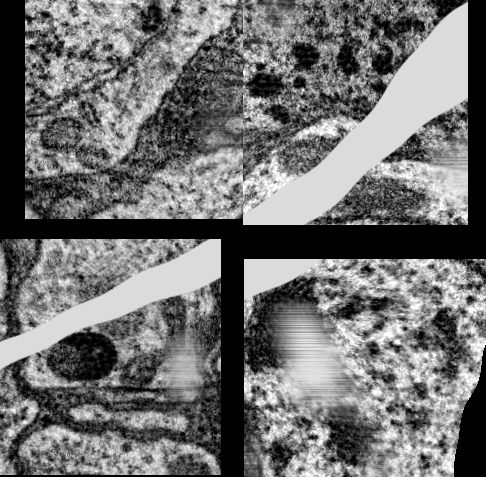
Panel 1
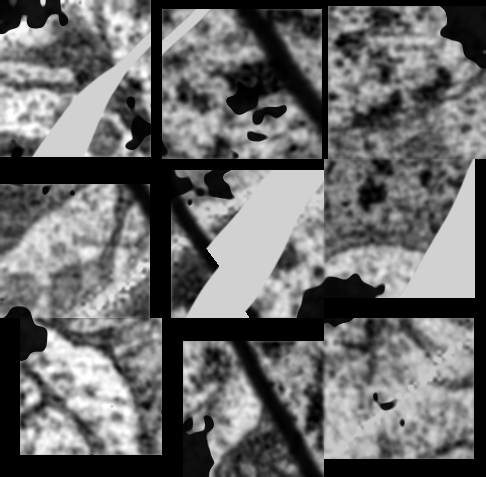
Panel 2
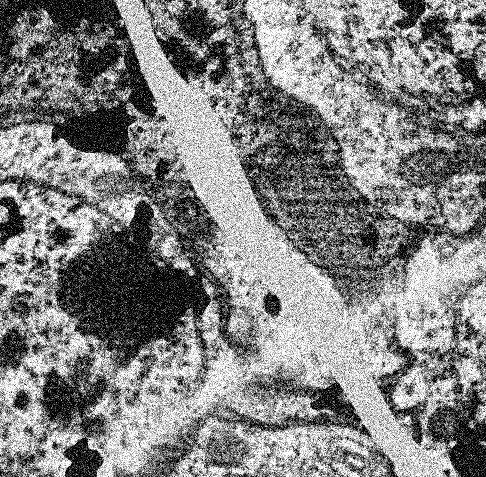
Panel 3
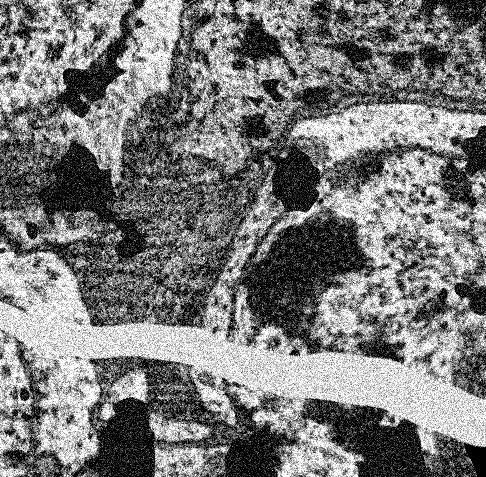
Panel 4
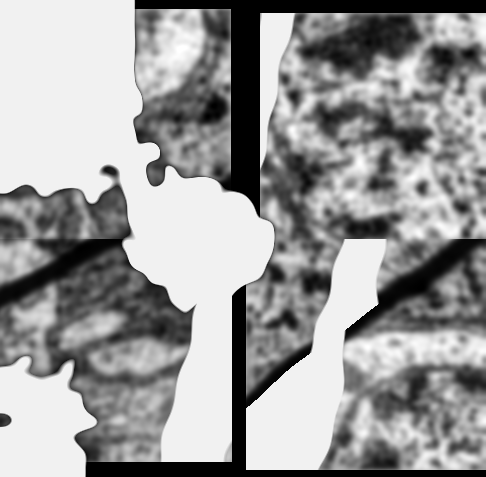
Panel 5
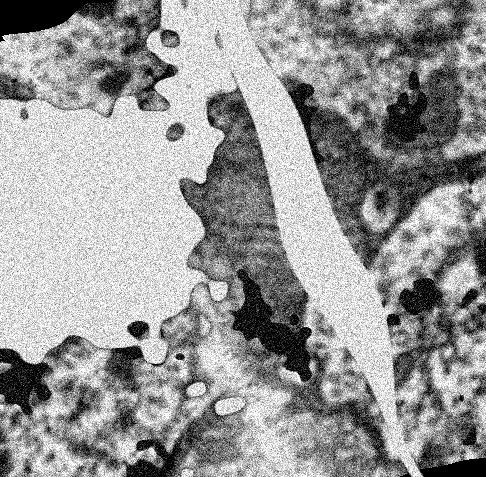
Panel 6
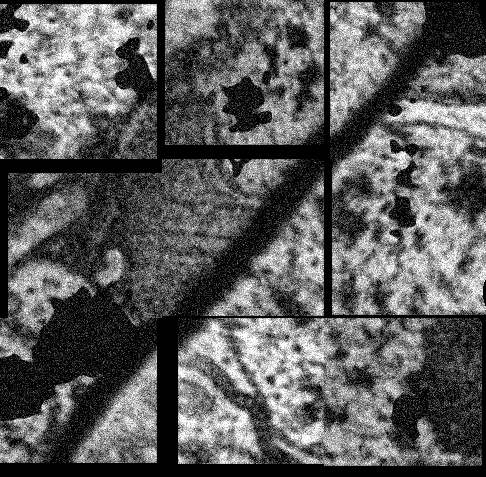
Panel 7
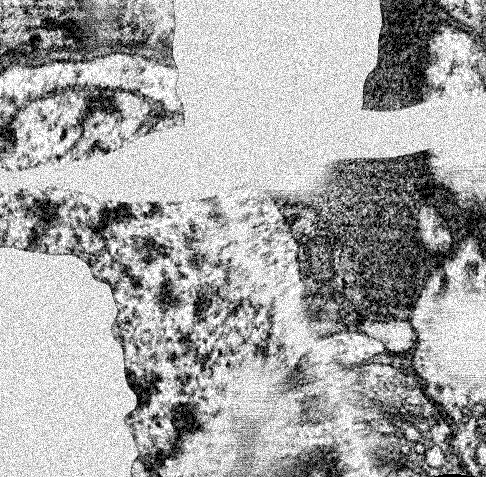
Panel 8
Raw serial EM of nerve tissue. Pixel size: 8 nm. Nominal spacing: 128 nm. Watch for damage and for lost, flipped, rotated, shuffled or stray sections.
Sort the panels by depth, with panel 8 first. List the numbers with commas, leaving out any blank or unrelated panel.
8, 7, 6, 5, 4, 3, 2, 1

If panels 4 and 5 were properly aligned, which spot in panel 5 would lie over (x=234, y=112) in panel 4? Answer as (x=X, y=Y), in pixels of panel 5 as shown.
(x=255, y=355)

